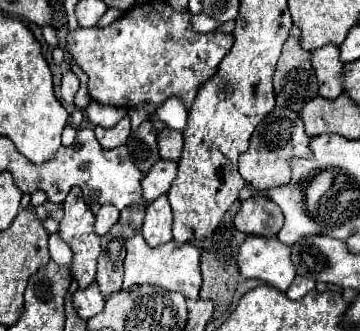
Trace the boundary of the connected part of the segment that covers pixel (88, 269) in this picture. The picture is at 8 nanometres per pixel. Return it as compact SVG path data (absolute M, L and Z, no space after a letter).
M75 187L69 191L63 203L63 219L59 223L59 237L71 247L71 275L77 281L79 289L89 287L95 281L95 265L101 253L99 235L95 233L95 217L89 211L89 205L83 201L81 189Z

